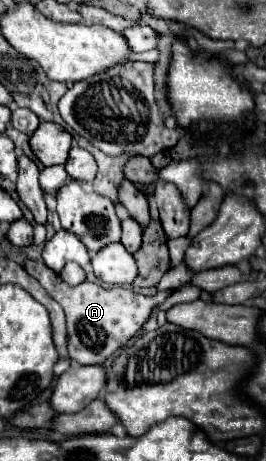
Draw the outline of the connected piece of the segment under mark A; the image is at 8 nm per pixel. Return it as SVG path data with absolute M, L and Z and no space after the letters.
M25 260L25 270L37 278L37 282L49 292L53 300L57 300L67 316L67 334L71 360L83 366L101 364L109 356L113 356L131 336L135 336L141 326L147 322L151 308L161 302L159 296L143 296L123 287L103 288L93 282L81 282L79 286L65 284L59 274L49 270L43 262Z

